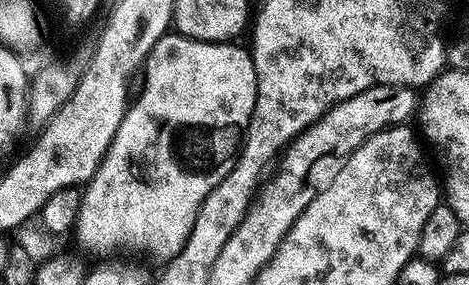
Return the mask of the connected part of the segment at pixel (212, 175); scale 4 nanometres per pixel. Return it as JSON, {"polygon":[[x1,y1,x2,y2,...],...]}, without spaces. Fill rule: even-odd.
{"polygon":[[167,33,158,41,149,55,145,58,143,72,145,71,145,88,141,91,141,96,137,100,128,104,123,121,111,141,105,156,101,158,101,164,97,166,96,173,92,179,84,184,81,204,78,207,75,222,77,229,77,243,81,247,86,247,89,251,94,251,97,255,109,255,112,251,126,251,129,255,146,255,149,259,154,259,158,265,164,265,169,260,180,253,191,229,195,225,195,217,211,189,227,177,227,173,233,168,233,161,237,158,246,127,249,126,249,118,255,109,255,97,257,96,257,78,255,77,255,65,253,56,248,50,236,47,236,42,227,43,204,43,198,39,189,39,186,35]]}

